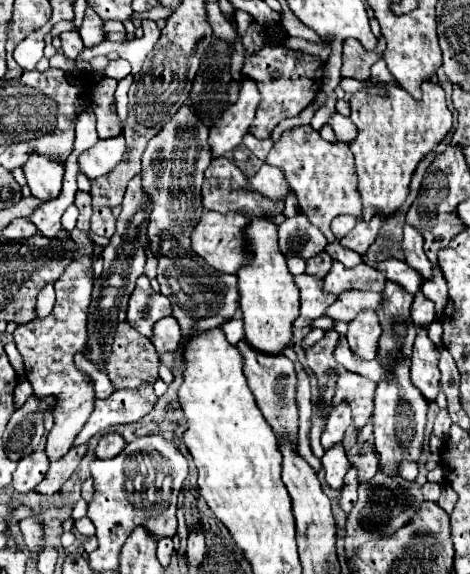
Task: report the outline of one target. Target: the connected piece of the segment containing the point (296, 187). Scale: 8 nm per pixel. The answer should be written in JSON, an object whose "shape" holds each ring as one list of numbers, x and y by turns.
{"shape":[[296,126,292,130,286,130,276,142,274,148,268,152,266,164,278,166,284,170,284,178,290,186,290,190,298,198,300,212,326,236,328,242,334,242,336,236,332,234,332,220,340,214,350,214,356,218,356,226,352,232,348,232,344,238,340,238,340,244,358,252,366,254,368,248,374,244,380,228,386,224,384,214,376,214,370,222,362,220,362,202,358,198,356,190,356,170,354,170,354,158,344,142,326,142,320,132,316,132,312,126]]}

